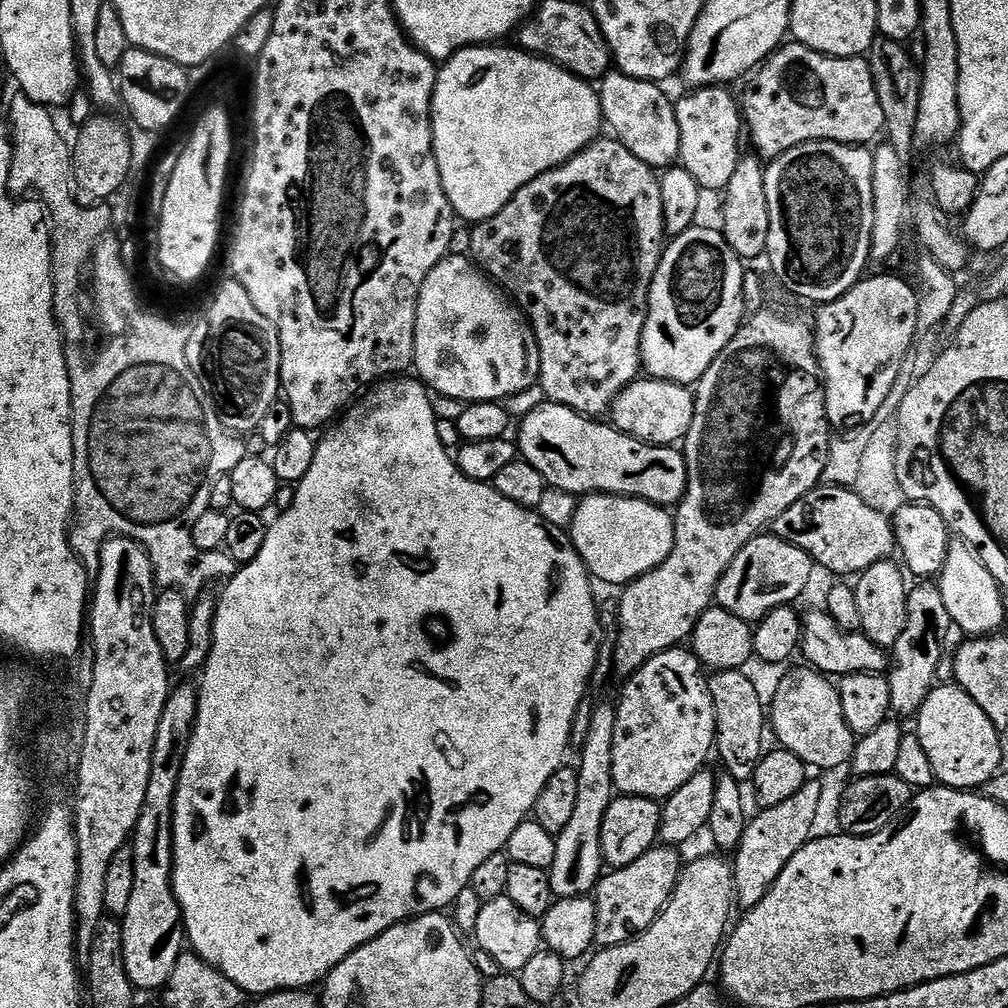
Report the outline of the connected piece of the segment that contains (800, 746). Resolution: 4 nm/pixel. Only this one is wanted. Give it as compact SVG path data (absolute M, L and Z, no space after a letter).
M803 666L780 684L776 697L770 700L770 728L776 731L779 747L788 748L813 769L825 770L851 761L857 733L843 716L839 687L824 673Z

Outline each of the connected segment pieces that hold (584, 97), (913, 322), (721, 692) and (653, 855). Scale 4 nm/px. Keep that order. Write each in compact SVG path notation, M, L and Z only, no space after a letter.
M504 46L464 48L461 52L456 52L449 60L443 61L442 67L436 74L436 89L432 95L434 154L442 174L442 184L446 190L446 196L450 198L452 209L456 211L456 215L461 221L479 222L494 218L498 214L498 210L502 210L502 206L506 206L510 202L510 198L514 198L514 194L518 194L518 190L522 190L522 186L534 182L534 178L538 178L558 166L562 166L570 158L574 158L578 153L589 148L595 140L601 139L600 127L604 128L606 124L599 91L589 81L583 80L581 76L576 76L573 72L568 72L563 66L552 60L537 56L535 52L526 52L519 46L500 47Z
M869 275L867 278L861 279L860 283L855 284L842 298L838 298L829 304L819 305L819 307L815 309L816 316L814 315L814 331L816 334L816 357L820 359L820 375L824 382L826 414L828 415L829 425L831 425L833 429L863 429L865 426L871 425L873 421L877 419L875 416L878 415L880 411L885 411L888 399L890 398L890 390L894 390L894 382L898 378L898 370L902 370L902 362L910 350L910 342L914 338L916 327L918 326L919 295L917 289L913 287L913 285L911 288L906 281L899 280L896 276L871 276L872 275Z
M713 671L709 679L710 692L716 703L716 743L715 751L720 752L720 760L725 764L727 775L741 782L751 781L756 774L756 765L766 751L766 700L760 697L756 684L747 676L747 671Z
M653 846L642 858L630 862L630 866L609 871L600 877L600 883L594 889L596 902L597 949L613 948L634 936L645 932L660 917L660 911L668 904L676 883L680 880L682 859L675 847Z

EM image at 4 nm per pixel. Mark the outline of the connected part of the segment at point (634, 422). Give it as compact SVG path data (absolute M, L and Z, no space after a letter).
M638 378L615 399L610 409L610 420L613 427L628 436L667 447L681 443L688 435L695 409L695 393L687 385Z

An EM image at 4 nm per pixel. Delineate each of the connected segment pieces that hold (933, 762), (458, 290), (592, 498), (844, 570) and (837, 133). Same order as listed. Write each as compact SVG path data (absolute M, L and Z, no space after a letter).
M955 683L942 684L933 687L921 706L920 714L914 720L914 734L926 749L926 758L930 758L930 766L934 766L936 779L943 787L983 789L1002 768L1004 748L1000 745L1001 729L990 722L986 710L982 710L970 694L963 692Z
M455 254L445 256L438 266L434 266L434 270L430 270L430 274L422 286L420 297L418 297L418 314L416 315L416 358L414 368L415 371L420 371L417 372L419 379L423 380L433 393L440 396L449 396L451 400L465 402L479 402L481 400L504 402L509 396L516 395L520 391L538 384L540 378L540 347L528 317L467 255L465 256L455 256Z
M607 492L585 495L577 503L570 525L572 545L583 557L589 573L599 583L601 580L619 586L627 586L659 566L674 546L675 533L676 521L667 507L630 496L610 496Z
M834 485L812 488L780 514L770 528L773 535L798 546L815 563L842 578L859 575L878 561L893 557L897 549L891 517L868 506L854 489Z
M788 42L777 48L776 51L760 65L755 75L751 77L751 80L752 85L744 92L744 100L742 96L742 116L746 121L747 135L748 132L752 135L752 144L757 148L753 149L755 149L765 161L771 162L775 160L777 156L786 154L786 150L790 150L794 146L802 146L806 142L814 142L815 140L829 140L830 142L868 146L871 145L870 142L876 135L879 134L880 136L881 133L885 131L882 107L878 100L878 90L874 90L872 71L864 56L827 56L826 54L816 52L814 49L806 47L804 44Z

